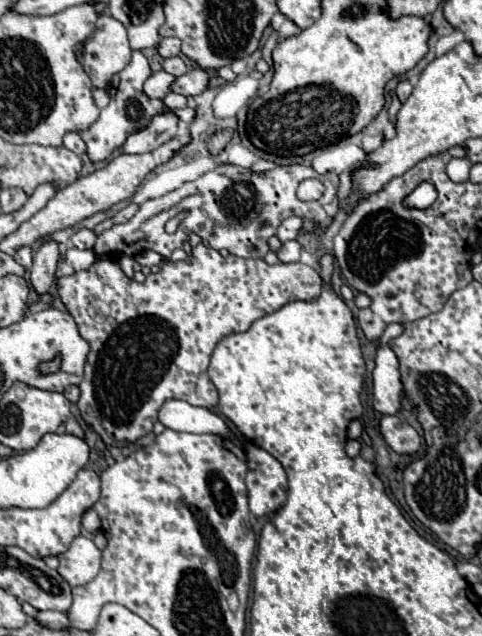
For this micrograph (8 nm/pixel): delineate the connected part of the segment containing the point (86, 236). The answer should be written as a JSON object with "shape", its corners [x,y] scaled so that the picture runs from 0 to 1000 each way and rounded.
{"shape":[[[166,360],[166,363],[158,363],[158,366],[149,369],[149,382],[154,382],[154,388],[162,388],[162,392],[191,392],[195,382],[199,382],[199,369],[195,369],[195,363],[187,363],[187,360]]]}

